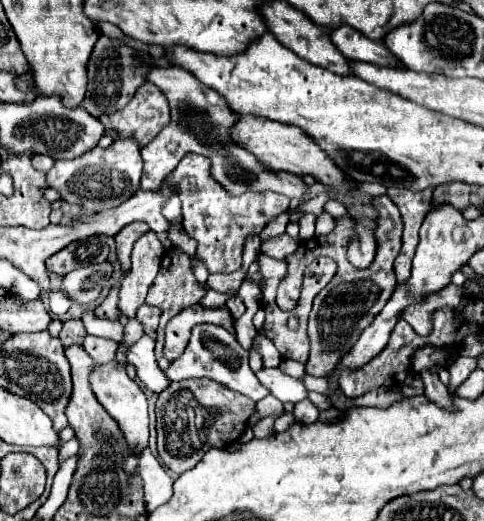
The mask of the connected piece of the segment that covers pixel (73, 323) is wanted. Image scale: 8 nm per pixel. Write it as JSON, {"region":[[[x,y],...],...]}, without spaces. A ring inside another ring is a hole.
{"region":[[[67,320],[67,322],[63,322],[63,330],[61,330],[61,334],[59,334],[59,340],[63,342],[63,346],[67,348],[67,346],[73,346],[73,344],[83,344],[83,340],[85,340],[85,336],[87,336],[87,330],[85,330],[85,326],[83,326],[83,322],[81,320]]]}

